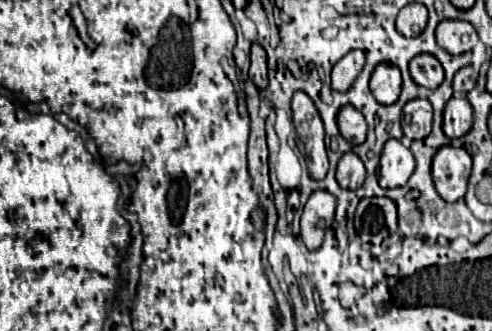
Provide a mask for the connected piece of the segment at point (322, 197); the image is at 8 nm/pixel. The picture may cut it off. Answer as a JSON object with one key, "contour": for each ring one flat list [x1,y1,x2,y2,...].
{"contour":[[314,191,310,195,300,219,300,235,310,251,320,247,324,231,334,221,334,211,336,211,336,197,332,197,332,193]]}

